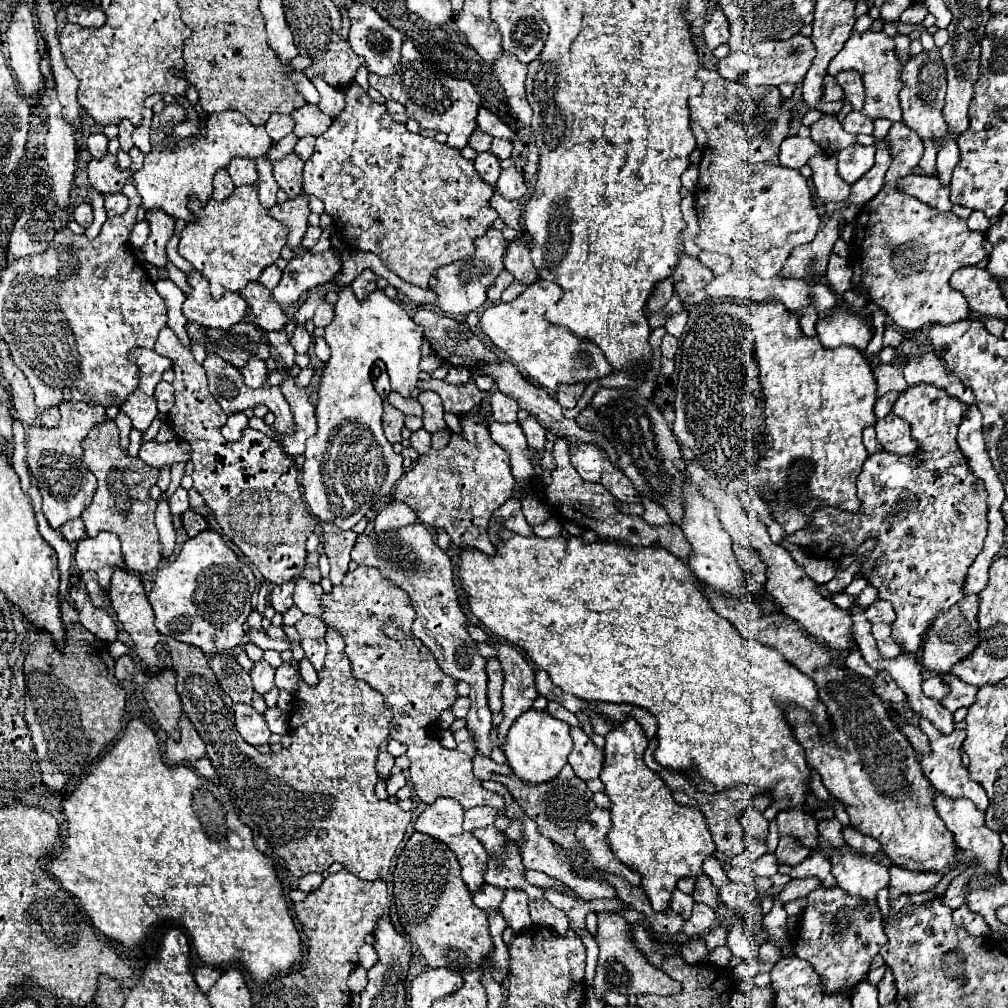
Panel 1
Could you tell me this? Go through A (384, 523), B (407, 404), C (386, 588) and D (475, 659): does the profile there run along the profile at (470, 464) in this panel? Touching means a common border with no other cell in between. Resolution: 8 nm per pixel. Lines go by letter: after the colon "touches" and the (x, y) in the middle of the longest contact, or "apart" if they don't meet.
A: touches (409, 507)
B: apart
C: apart
D: touches (425, 524)

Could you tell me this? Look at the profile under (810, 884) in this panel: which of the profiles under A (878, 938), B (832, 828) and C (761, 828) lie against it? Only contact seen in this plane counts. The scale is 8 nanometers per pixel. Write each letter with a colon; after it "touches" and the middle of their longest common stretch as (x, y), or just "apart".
A: touches (813, 890)
B: apart
C: apart

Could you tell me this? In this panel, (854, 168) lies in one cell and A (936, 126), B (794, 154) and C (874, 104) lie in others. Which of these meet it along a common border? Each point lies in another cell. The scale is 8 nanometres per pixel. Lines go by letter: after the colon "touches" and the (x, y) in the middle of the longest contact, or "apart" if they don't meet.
A: apart
B: apart
C: apart

